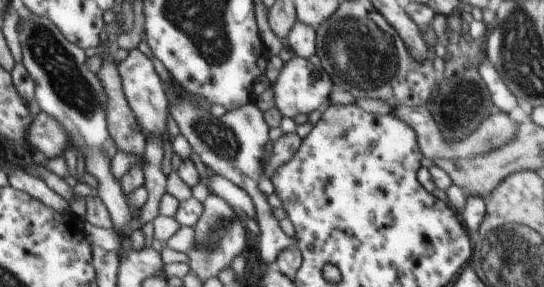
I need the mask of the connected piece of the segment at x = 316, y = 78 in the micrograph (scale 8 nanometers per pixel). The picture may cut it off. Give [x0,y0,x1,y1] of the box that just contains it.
[271,56,334,118]

